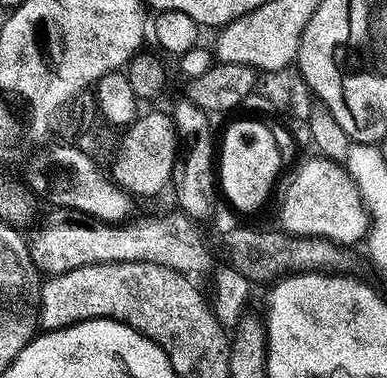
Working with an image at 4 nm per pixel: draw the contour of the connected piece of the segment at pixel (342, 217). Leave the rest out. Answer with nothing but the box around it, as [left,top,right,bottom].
[280,157,370,245]

